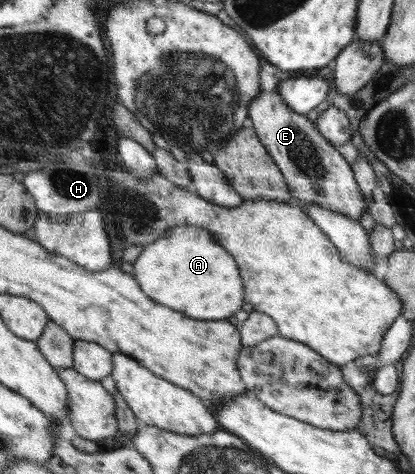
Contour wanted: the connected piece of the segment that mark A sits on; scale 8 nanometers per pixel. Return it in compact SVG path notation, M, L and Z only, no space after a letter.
M199 226L172 227L172 234L142 250L132 270L144 294L193 319L225 320L244 304L244 284L235 258L218 244L211 231Z

